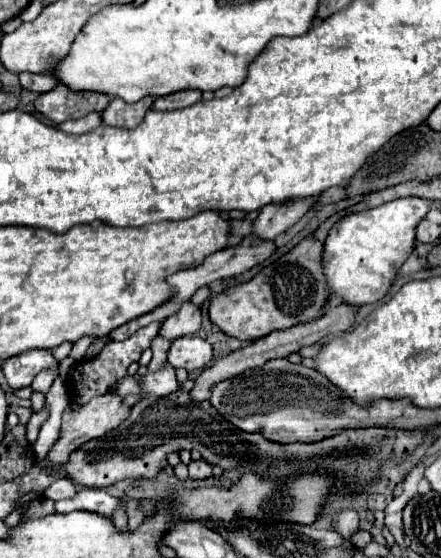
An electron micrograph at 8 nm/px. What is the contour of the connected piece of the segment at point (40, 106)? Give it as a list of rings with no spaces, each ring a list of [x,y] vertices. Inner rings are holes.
[[[57,85],[55,89],[41,93],[35,101],[37,113],[51,119],[53,123],[63,123],[67,119],[79,119],[93,111],[103,111],[109,105],[111,97],[101,93],[73,93],[65,85]]]

